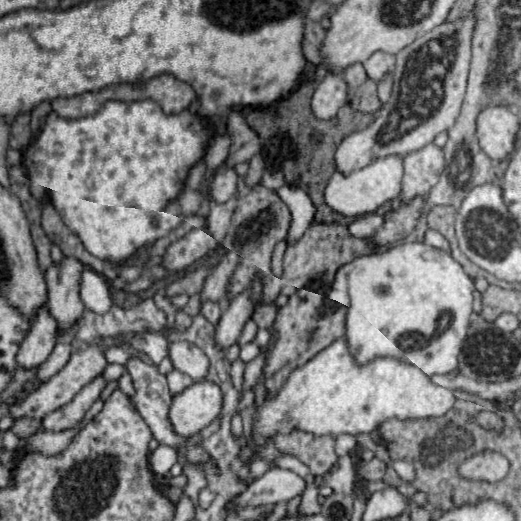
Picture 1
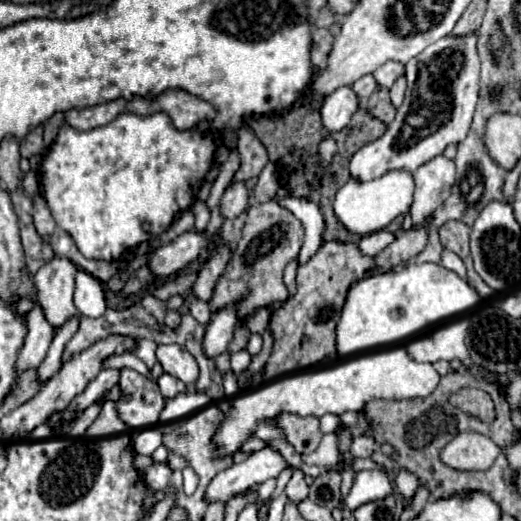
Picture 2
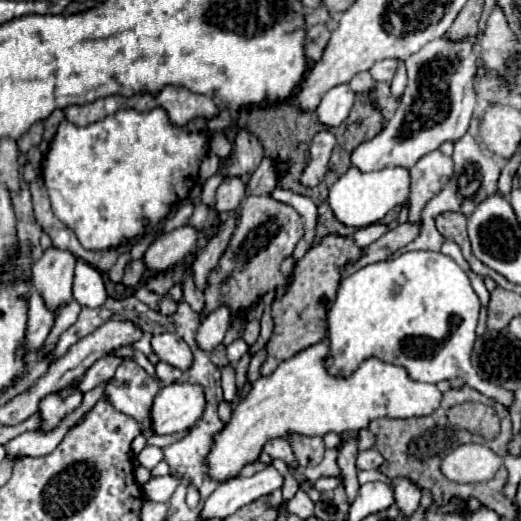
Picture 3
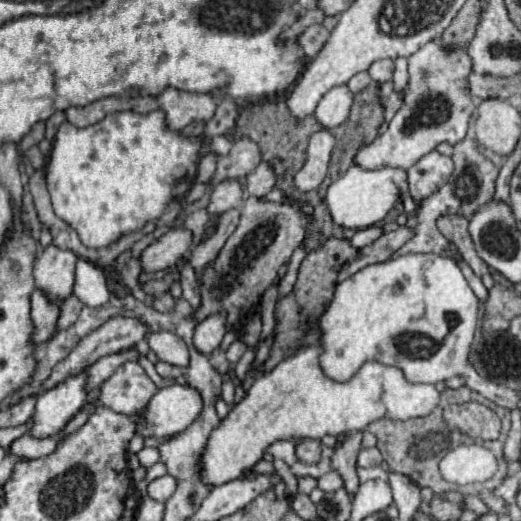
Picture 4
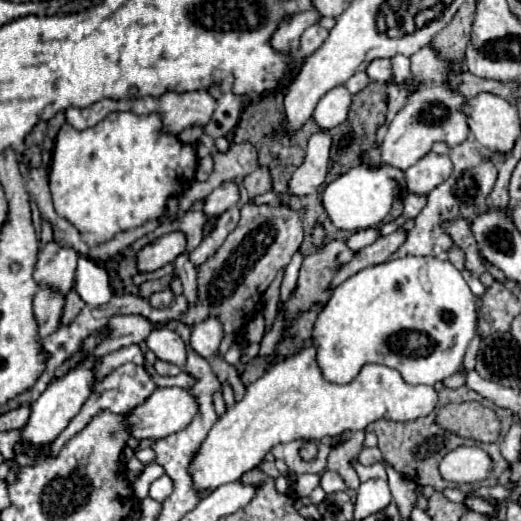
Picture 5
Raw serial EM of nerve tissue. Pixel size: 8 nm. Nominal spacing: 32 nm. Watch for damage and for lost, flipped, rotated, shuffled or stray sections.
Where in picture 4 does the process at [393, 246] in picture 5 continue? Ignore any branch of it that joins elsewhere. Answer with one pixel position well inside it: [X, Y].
[386, 246]

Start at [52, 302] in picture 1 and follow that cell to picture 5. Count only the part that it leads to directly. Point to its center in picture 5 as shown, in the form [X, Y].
[57, 267]

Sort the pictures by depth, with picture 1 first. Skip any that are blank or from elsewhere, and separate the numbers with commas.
1, 2, 3, 4, 5

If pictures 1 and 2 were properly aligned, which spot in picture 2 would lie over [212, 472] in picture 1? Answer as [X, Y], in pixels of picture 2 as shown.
[199, 453]

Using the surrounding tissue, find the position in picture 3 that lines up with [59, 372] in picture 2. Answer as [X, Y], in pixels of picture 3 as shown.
[56, 360]

